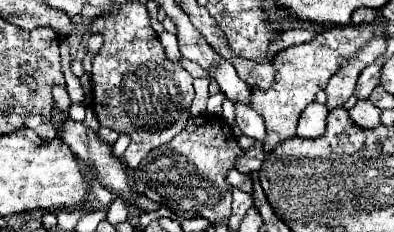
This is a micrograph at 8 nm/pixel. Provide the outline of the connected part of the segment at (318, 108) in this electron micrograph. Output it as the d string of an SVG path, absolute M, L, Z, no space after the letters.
M312 102L304 108L304 112L300 114L298 120L298 136L300 138L320 138L326 130L326 116L328 116L328 108Z

